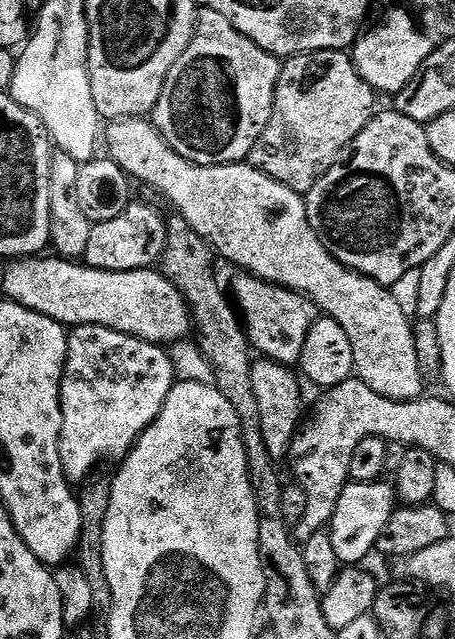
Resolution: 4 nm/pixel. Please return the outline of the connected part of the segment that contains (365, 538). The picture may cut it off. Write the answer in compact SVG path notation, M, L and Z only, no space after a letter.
M385 481L374 483L350 482L339 493L339 501L335 505L335 513L328 525L331 545L335 545L335 557L343 565L361 565L369 554L373 555L379 535L390 521L395 510L395 491Z

